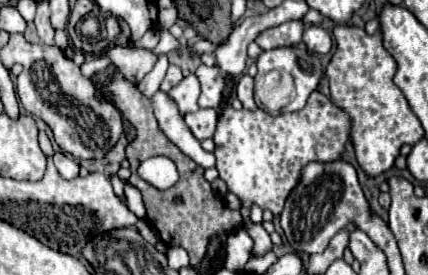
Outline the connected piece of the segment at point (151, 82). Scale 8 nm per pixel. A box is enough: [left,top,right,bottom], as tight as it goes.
[138,55,168,97]

